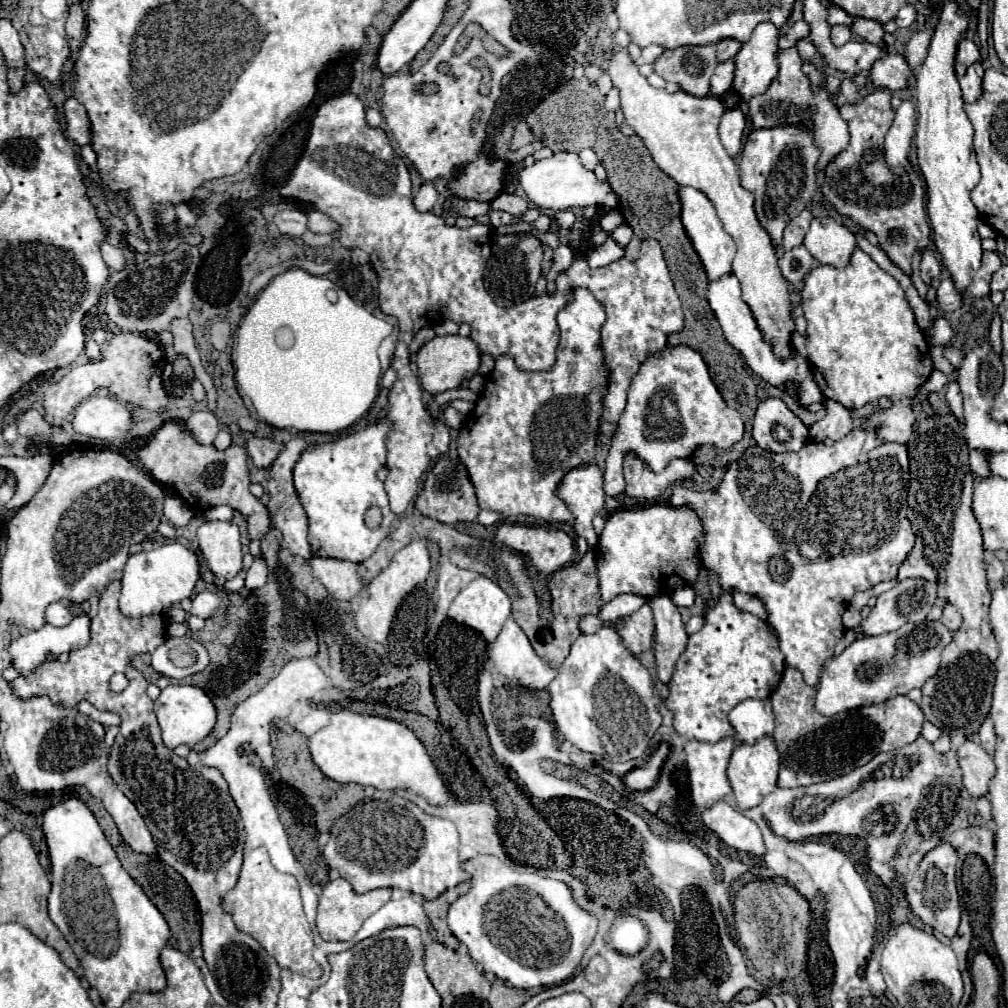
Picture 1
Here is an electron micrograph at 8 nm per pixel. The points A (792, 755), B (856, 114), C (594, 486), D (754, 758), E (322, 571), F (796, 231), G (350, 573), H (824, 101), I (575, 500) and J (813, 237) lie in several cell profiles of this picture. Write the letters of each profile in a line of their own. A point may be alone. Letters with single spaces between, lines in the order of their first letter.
A
B
C I
D
E G
F
H
J

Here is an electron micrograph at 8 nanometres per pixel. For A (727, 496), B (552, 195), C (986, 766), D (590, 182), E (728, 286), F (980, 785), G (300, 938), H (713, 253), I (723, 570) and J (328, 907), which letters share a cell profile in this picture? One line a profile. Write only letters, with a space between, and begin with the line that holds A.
A I
B D
C F
E
G
H
J

